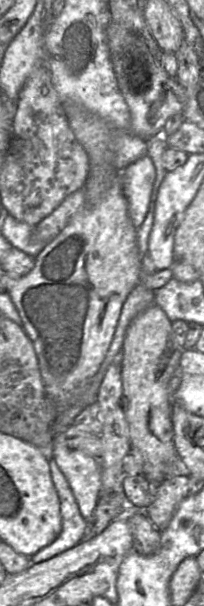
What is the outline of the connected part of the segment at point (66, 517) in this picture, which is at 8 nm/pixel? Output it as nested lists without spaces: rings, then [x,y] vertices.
[[[52,458],[49,461],[52,482],[60,501],[62,529],[48,546],[30,557],[31,563],[42,563],[72,547],[85,538],[87,521],[82,517],[67,479]]]

